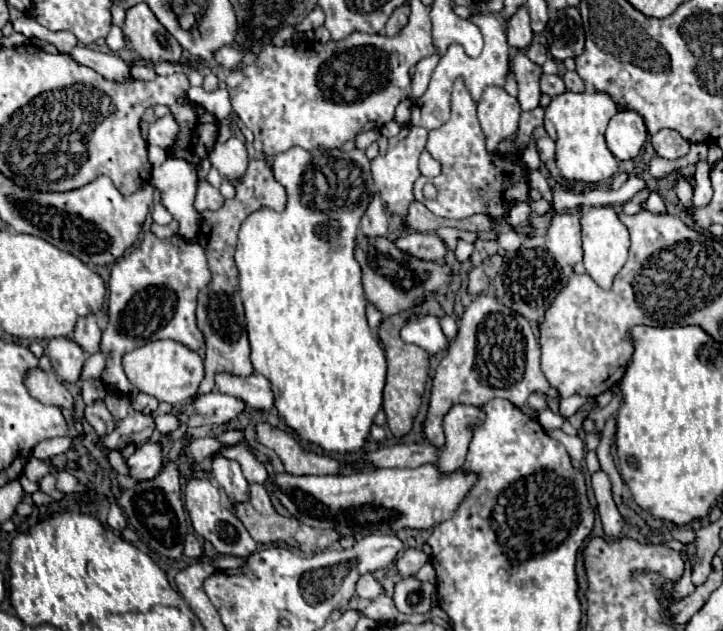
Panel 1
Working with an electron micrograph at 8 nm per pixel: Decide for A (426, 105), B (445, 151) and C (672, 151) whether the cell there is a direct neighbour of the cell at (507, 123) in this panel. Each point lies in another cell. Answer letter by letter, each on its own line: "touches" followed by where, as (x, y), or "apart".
A: touches (486, 88)
B: touches (483, 132)
C: apart

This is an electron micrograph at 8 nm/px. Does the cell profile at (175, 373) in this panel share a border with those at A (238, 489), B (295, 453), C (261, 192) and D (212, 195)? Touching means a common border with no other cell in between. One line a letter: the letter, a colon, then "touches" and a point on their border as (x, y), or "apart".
A: apart
B: apart
C: touches (204, 373)
D: apart

